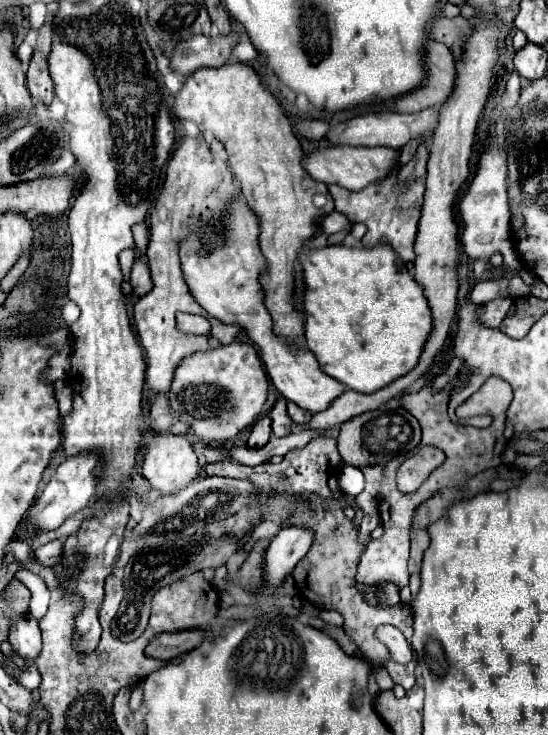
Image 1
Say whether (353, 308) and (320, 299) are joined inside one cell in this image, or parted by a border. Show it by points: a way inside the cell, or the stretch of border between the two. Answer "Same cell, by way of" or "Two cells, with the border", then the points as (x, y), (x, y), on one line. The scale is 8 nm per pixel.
Same cell, by way of (335, 294)

